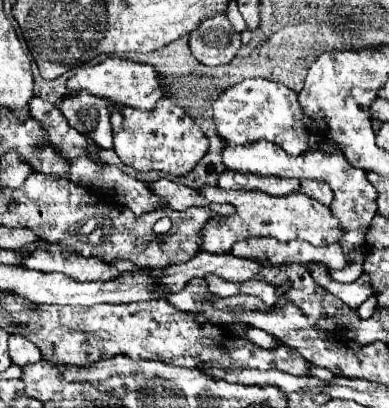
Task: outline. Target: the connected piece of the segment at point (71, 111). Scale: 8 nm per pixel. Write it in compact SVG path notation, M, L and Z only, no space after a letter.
M71 93L59 103L61 113L67 117L69 125L81 131L81 135L89 135L99 147L111 149L113 135L109 123L109 99L95 97L91 93Z

